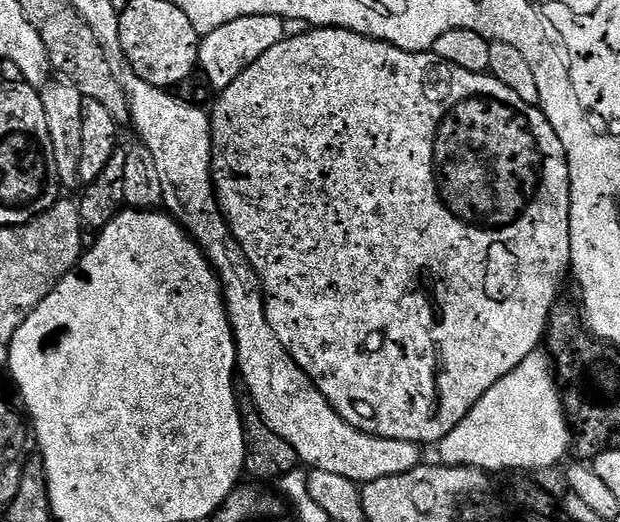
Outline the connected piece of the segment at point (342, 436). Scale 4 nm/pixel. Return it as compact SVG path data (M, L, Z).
M136 74L122 75L123 91L131 108L130 123L140 134L142 145L153 152L161 179L162 209L175 218L201 248L223 287L223 303L229 324L235 330L237 374L246 393L255 401L261 416L297 452L300 463L311 470L334 472L357 484L381 480L381 476L401 476L420 465L420 447L413 442L378 438L353 428L320 397L319 390L285 352L277 332L269 328L263 303L263 285L249 264L249 256L237 244L227 218L215 195L211 175L211 115L183 98L174 98L170 89L154 86Z

